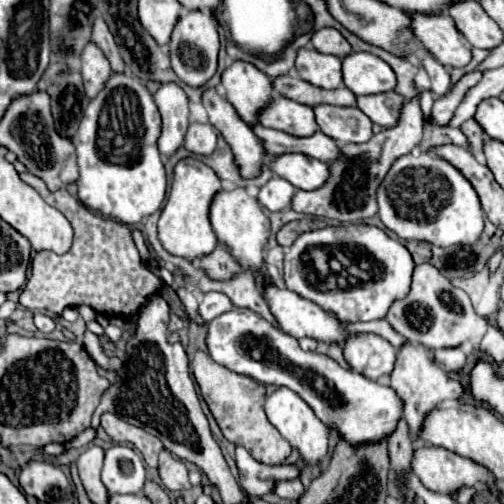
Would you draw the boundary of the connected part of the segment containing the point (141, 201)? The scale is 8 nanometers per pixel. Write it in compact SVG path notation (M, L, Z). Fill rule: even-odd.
M112 72L100 94L92 98L88 108L84 110L84 118L74 138L80 168L80 178L76 182L80 202L90 210L100 212L102 216L118 220L128 226L134 226L142 220L142 216L160 210L166 196L166 170L162 164L160 150L156 146L158 138L160 138L160 112L156 110L154 96L148 92L146 84L140 82L140 78L132 78L132 74Z

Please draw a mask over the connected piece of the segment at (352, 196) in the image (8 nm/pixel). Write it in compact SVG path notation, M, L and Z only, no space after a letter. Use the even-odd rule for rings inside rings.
M418 96L410 98L404 102L400 110L400 120L392 128L384 128L380 134L374 134L368 142L362 144L342 144L340 158L336 162L328 162L328 170L332 174L328 176L328 182L320 186L320 190L298 190L296 196L292 198L292 208L296 212L312 214L318 218L330 218L330 220L340 220L340 222L350 222L358 224L360 220L366 220L378 212L376 206L376 190L384 176L388 174L390 166L394 164L396 158L410 154L414 146L420 144L422 140L422 110Z

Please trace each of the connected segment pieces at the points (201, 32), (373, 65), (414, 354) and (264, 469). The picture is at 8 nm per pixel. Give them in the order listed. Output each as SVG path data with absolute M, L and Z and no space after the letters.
M190 10L184 16L180 16L172 30L172 38L168 46L170 46L172 68L182 82L190 86L202 86L208 78L214 76L220 40L218 40L218 30L216 30L212 16L204 14L202 10Z
M352 52L348 58L342 58L342 76L346 88L356 96L388 92L396 86L396 74L392 68L370 52Z
M408 340L404 342L404 346L400 346L400 350L396 354L396 366L390 374L390 386L392 386L392 390L396 390L396 394L404 402L404 418L410 426L412 438L416 438L426 412L430 412L438 402L456 400L462 394L462 386L448 378L448 374L442 370L442 366L438 362L434 362L434 358L430 356L430 350L426 346L420 346L420 344L408 342Z
M236 448L236 464L240 470L240 484L252 496L268 494L276 480L292 480L298 476L296 466L266 466L262 462L256 462L244 448Z

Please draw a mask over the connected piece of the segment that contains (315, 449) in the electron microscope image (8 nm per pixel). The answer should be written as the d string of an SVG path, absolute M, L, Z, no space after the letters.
M282 386L274 394L270 394L266 400L266 416L276 426L276 430L282 434L282 438L288 440L294 450L298 450L306 466L310 468L318 466L322 458L328 454L328 426L324 426L324 422L316 418L312 408L296 392Z

